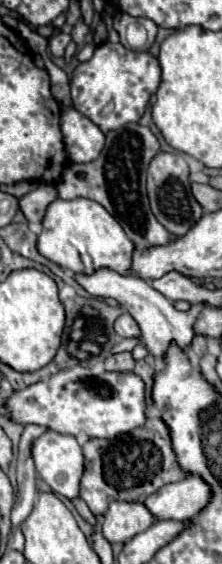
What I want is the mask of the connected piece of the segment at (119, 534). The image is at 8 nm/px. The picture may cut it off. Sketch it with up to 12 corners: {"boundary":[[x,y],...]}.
{"boundary":[[114,501],[102,533],[124,543],[156,519],[142,503]]}

